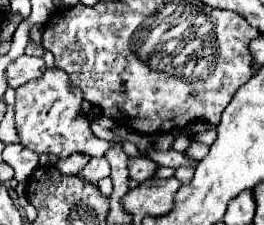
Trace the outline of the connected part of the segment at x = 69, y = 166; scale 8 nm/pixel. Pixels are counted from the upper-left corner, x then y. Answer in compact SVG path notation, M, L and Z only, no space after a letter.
M70 155L68 159L60 159L56 167L64 175L76 175L88 161L90 161L90 155Z

